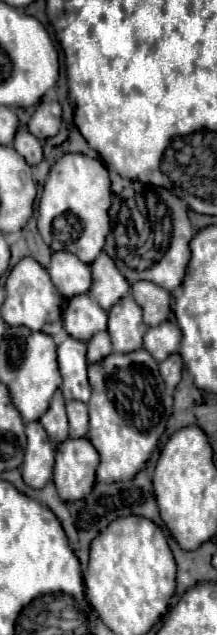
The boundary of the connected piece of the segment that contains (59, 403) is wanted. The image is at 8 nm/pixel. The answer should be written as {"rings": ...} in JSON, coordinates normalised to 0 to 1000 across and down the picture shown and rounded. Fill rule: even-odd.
{"rings":[[[281,616],[244,619],[235,638],[207,647],[207,654],[180,660],[180,666],[207,672],[226,691],[272,701],[281,694],[300,694],[318,688],[318,666],[309,666],[309,654],[300,654],[300,628],[281,622]]]}

